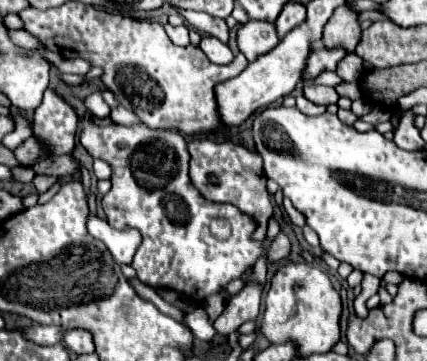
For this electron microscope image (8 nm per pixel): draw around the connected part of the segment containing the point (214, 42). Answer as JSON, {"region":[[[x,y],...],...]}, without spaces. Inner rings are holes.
{"region":[[[212,36],[202,38],[200,48],[208,56],[208,60],[214,62],[214,64],[230,64],[232,58],[234,58],[232,52],[230,52],[230,48],[224,42],[220,42],[218,38],[212,38]]]}

